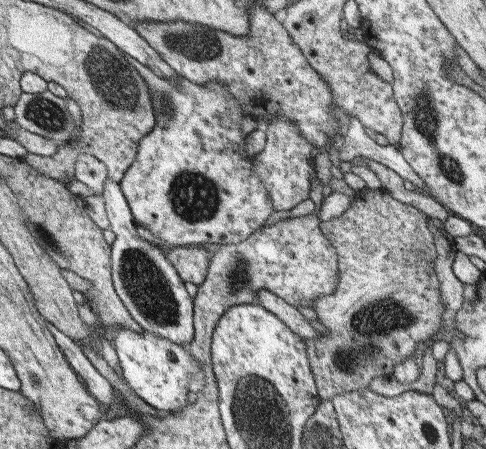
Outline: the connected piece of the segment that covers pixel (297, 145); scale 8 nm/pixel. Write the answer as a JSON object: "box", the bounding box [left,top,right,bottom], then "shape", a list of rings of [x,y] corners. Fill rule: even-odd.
{"box":[252,118,314,211],"shape":[[[272,118],[268,122],[264,147],[260,153],[252,155],[252,171],[267,190],[275,211],[287,211],[294,208],[298,202],[308,198],[310,182],[314,178],[314,170],[310,166],[310,148],[312,144],[306,141],[288,118]]]}

